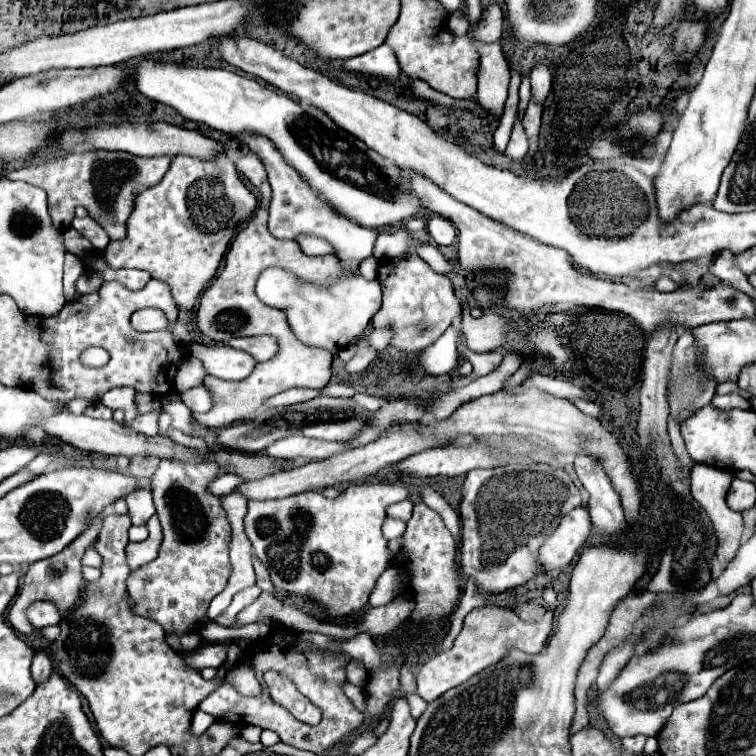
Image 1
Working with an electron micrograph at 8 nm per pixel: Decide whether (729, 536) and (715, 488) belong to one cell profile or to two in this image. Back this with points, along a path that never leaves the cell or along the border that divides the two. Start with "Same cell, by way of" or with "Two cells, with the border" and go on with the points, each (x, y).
Same cell, by way of (717, 512)

